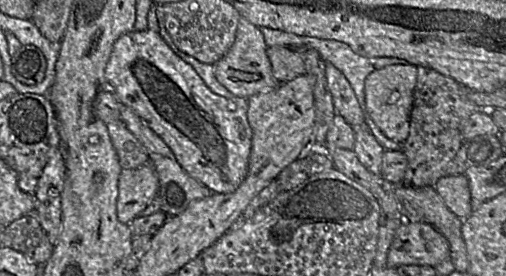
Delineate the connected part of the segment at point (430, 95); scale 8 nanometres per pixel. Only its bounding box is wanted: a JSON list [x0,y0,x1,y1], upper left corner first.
[401,66,483,187]

